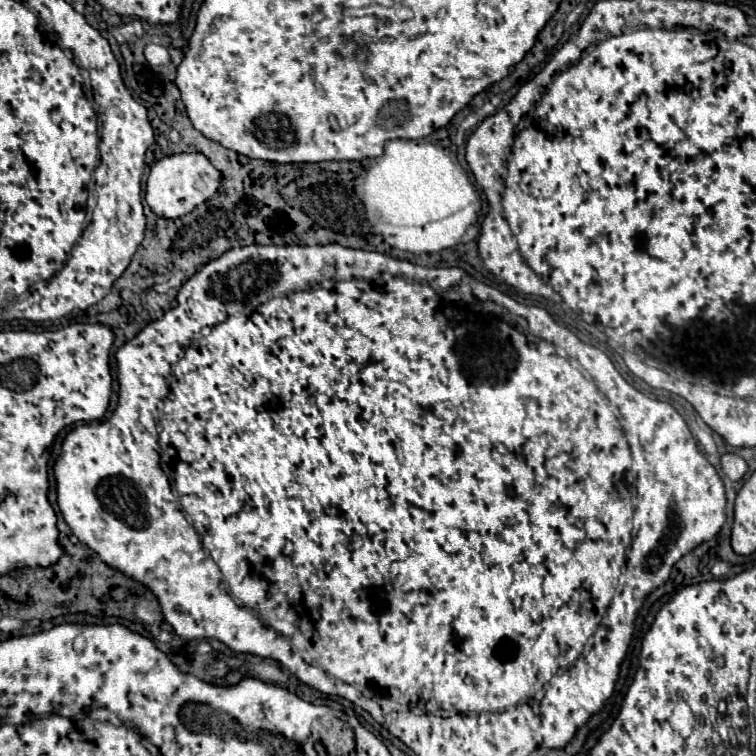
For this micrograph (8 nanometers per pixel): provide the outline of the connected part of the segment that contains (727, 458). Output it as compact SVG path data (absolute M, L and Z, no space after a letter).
M726 453L722 455L722 471L732 479L732 481L740 481L744 477L744 473L748 471L748 465L742 457L734 455L734 453Z

